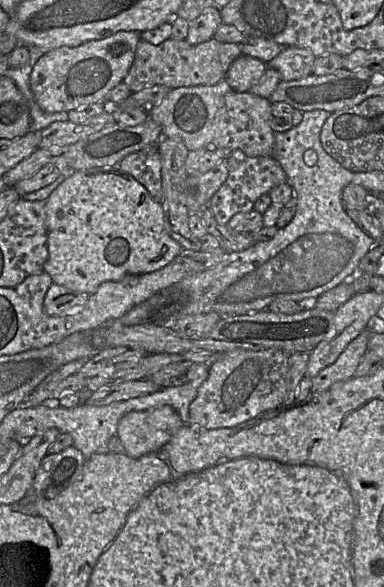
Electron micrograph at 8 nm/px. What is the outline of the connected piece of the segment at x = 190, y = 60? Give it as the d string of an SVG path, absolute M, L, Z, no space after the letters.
M214 37L206 42L192 45L185 40L167 39L153 45L140 39L134 62L122 82L132 93L156 85L169 89L198 85L213 86L223 81L230 65L242 55L242 46L237 43L223 43Z

